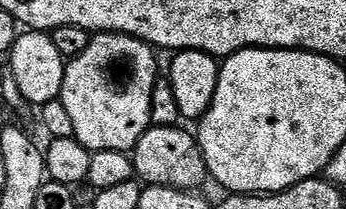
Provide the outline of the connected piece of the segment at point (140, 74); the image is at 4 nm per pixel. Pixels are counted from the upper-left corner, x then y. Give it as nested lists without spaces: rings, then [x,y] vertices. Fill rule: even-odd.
[[[97,33],[90,38],[83,53],[66,62],[60,101],[67,108],[73,126],[73,138],[91,153],[94,151],[132,152],[143,133],[151,126],[151,89],[159,78],[154,48],[130,35]]]

